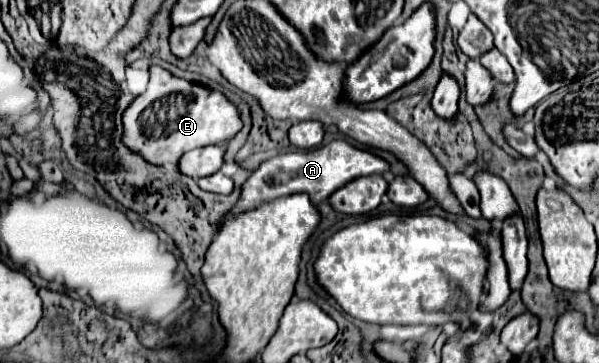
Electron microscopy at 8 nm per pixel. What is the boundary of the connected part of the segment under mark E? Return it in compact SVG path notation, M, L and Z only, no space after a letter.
M151 66L149 72L151 80L145 94L137 96L129 110L125 110L125 146L141 152L147 162L153 162L155 166L167 162L177 164L185 152L227 142L243 128L239 108L221 92L209 90L197 82L187 82L159 66Z

